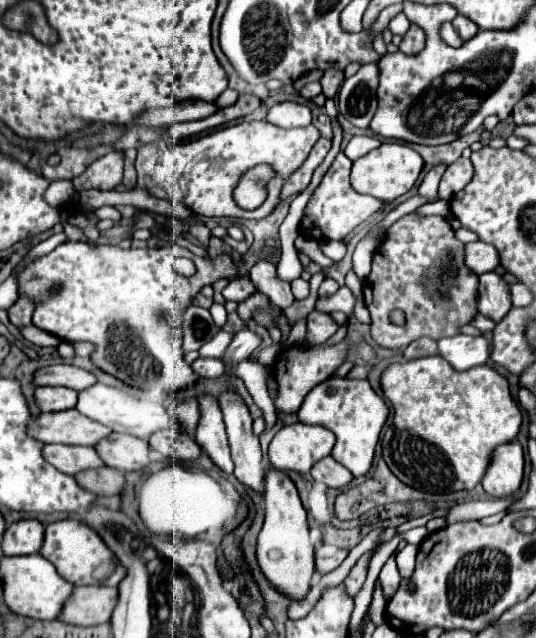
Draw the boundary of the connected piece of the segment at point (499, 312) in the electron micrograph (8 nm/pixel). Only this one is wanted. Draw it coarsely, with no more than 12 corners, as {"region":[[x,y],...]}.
{"region":[[497,273],[479,277],[477,311],[499,323],[511,309]]}

